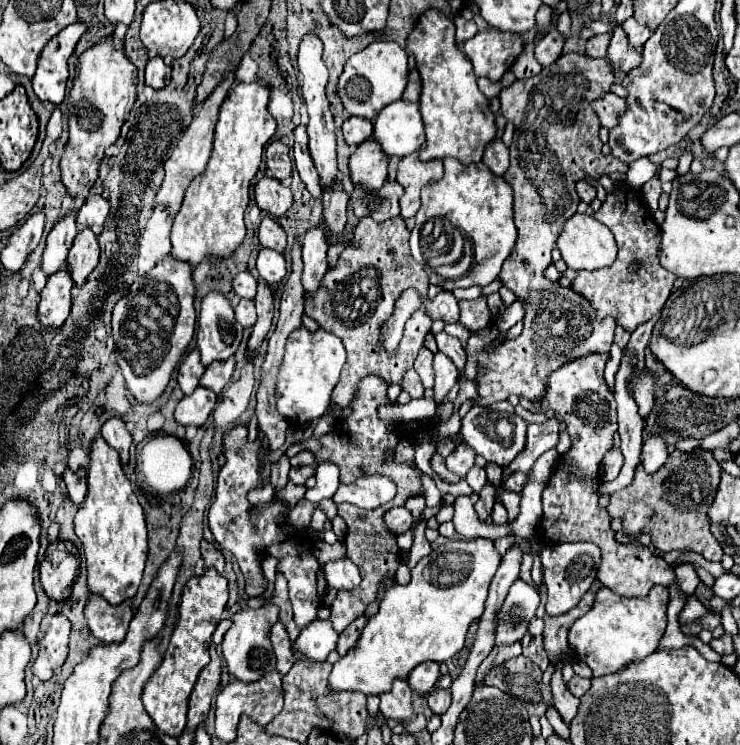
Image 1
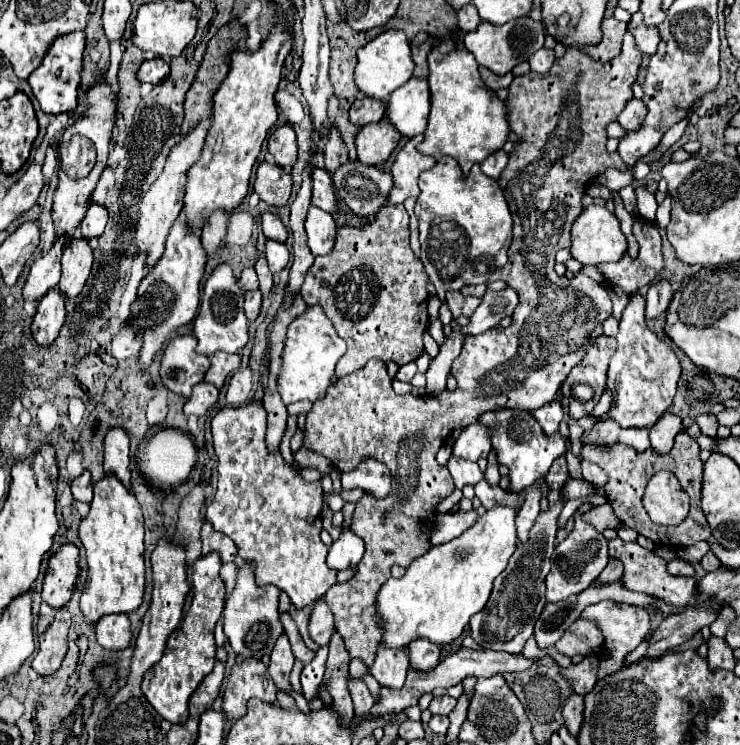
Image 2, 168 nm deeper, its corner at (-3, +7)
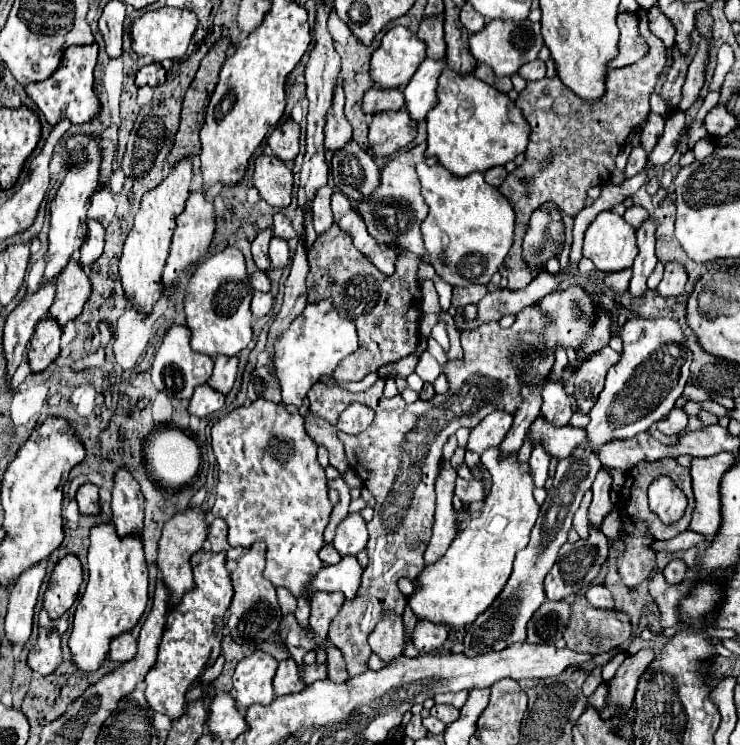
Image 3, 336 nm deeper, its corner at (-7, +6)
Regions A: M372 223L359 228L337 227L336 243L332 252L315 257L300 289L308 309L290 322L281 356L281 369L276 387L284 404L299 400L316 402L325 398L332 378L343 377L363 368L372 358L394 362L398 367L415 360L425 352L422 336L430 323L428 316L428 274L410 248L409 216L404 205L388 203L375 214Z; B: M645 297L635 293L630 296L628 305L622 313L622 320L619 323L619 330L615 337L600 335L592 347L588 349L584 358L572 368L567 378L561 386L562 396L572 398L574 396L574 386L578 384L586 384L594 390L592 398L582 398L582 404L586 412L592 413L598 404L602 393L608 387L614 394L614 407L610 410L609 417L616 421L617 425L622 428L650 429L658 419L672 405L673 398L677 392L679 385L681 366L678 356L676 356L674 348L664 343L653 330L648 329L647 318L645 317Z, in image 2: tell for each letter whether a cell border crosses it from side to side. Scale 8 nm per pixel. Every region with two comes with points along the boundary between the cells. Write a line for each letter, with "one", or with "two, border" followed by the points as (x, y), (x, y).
A: two, border (309, 307), (318, 305), (345, 341), (345, 352), (337, 360), (334, 368), (336, 376)
B: two, border (615, 337), (615, 352), (609, 358), (606, 370), (605, 384), (607, 386)

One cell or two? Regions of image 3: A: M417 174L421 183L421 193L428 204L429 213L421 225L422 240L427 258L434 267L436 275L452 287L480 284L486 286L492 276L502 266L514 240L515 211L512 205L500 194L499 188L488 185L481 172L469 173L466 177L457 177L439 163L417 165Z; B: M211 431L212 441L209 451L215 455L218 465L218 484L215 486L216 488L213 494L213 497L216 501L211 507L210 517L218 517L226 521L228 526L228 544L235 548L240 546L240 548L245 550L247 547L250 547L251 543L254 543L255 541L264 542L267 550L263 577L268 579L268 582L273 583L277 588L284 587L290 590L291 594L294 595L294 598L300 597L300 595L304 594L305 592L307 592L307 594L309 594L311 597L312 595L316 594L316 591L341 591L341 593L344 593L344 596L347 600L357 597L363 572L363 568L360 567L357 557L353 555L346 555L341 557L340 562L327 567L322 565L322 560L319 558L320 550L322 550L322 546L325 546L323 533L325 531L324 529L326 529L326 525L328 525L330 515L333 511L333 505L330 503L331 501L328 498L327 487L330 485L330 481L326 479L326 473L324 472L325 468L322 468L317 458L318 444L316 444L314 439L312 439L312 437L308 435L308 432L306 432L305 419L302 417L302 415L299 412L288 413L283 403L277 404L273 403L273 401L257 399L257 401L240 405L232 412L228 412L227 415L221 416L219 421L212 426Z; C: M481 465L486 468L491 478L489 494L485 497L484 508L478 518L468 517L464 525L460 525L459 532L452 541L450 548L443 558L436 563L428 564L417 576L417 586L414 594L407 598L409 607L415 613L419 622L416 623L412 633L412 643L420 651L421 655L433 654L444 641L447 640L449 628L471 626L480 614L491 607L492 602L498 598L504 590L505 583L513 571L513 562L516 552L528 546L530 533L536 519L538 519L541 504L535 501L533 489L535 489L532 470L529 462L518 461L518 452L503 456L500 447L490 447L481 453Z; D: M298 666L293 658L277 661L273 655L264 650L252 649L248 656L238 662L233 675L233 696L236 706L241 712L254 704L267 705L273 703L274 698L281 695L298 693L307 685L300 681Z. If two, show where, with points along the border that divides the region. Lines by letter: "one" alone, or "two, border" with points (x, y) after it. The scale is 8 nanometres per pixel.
A: one
B: one
C: two, border (420, 621), (440, 622), (448, 628)
D: two, border (279, 662), (272, 680), (272, 688), (276, 696)

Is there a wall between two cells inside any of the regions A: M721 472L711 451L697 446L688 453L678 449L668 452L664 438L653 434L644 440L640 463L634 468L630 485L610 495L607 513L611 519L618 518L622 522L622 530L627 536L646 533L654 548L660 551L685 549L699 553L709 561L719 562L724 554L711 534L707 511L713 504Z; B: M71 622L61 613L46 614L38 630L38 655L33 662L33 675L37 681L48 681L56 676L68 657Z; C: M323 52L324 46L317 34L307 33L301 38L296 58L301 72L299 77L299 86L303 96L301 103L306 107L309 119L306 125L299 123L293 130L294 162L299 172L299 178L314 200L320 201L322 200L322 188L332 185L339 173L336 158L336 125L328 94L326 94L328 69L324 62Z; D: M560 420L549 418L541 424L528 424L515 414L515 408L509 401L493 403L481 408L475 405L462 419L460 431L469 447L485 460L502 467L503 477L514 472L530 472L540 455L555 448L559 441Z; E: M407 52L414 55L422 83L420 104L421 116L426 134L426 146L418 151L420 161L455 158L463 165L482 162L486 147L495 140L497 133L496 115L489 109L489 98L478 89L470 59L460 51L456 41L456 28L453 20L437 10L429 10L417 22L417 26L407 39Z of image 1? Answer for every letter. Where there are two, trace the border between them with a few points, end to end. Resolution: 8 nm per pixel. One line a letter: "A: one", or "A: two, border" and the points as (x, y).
A: two, border (670, 452), (664, 463), (652, 473), (647, 473), (641, 466), (640, 461)
B: one
C: two, border (306, 125), (308, 151), (319, 175), (320, 183), (323, 186)
D: two, border (528, 424), (525, 431), (526, 441), (524, 447), (508, 466), (503, 468)
E: one

